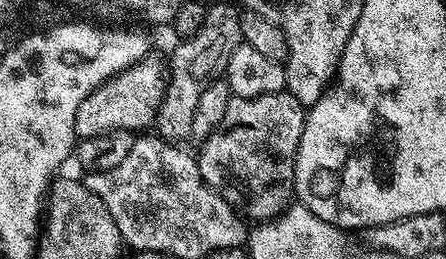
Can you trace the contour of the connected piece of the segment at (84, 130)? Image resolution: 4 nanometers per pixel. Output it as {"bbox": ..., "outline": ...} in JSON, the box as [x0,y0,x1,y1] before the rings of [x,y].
{"bbox":[75,58,167,138],"outline":[[[152,58],[132,64],[117,72],[110,80],[105,80],[83,102],[79,102],[79,110],[75,110],[75,130],[78,137],[84,138],[103,134],[112,128],[126,128],[136,133],[137,128],[145,128],[157,119],[157,109],[161,106],[161,99],[165,96],[167,83],[163,64]]]}

